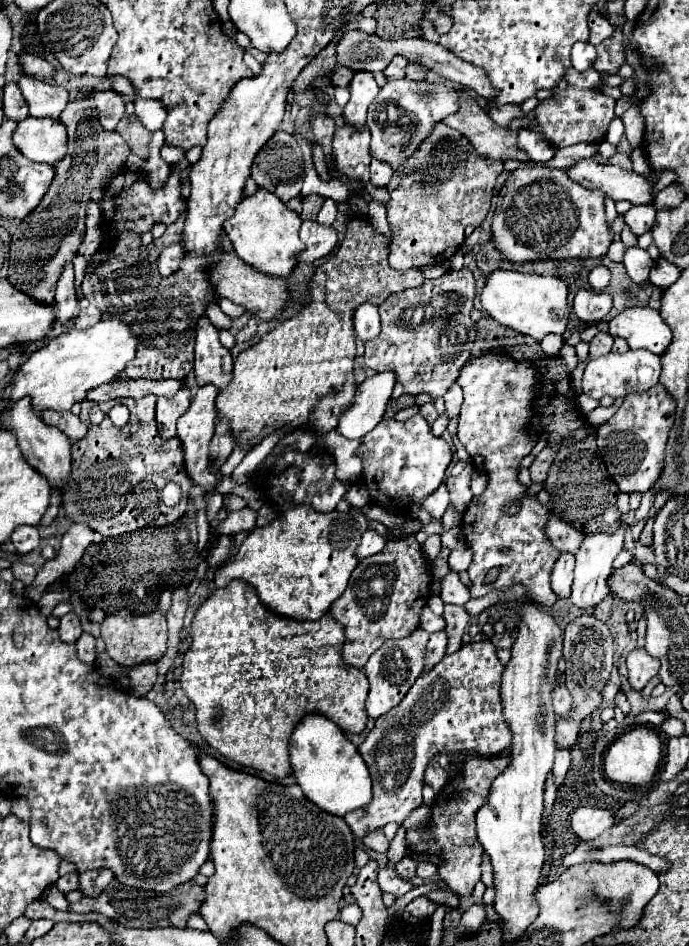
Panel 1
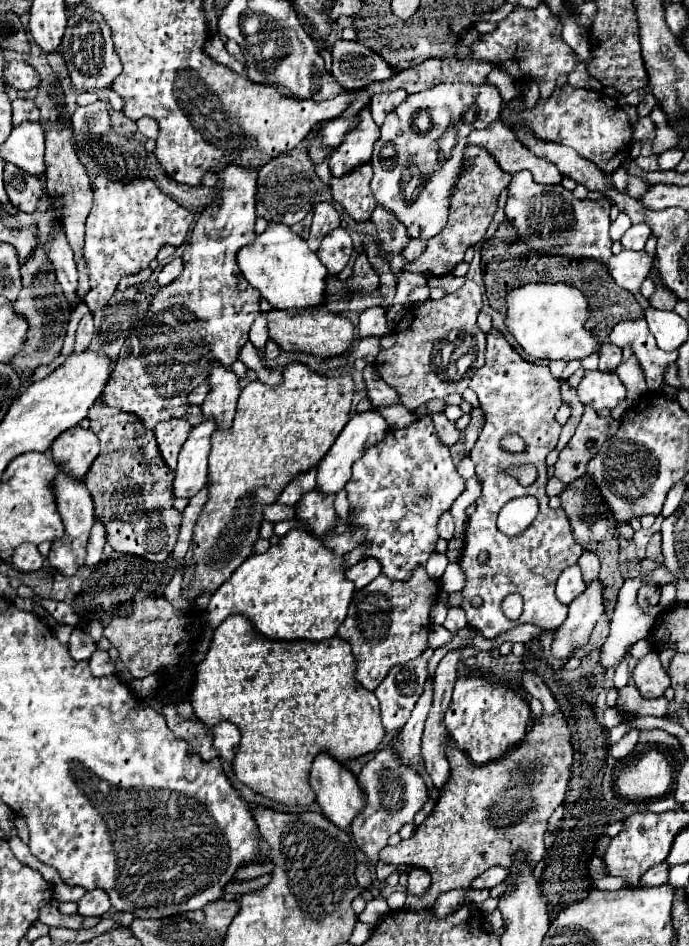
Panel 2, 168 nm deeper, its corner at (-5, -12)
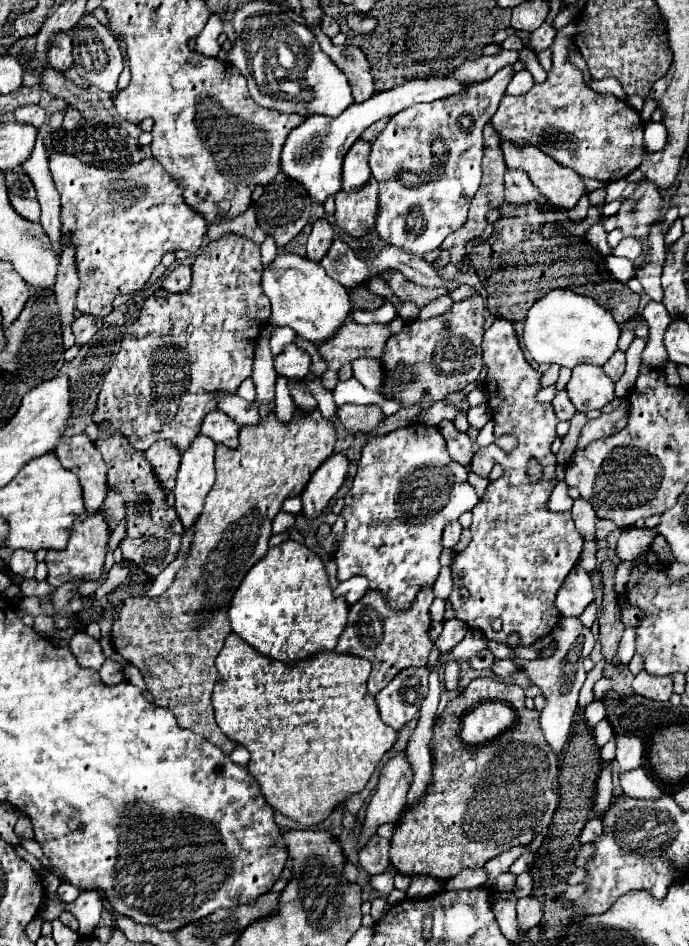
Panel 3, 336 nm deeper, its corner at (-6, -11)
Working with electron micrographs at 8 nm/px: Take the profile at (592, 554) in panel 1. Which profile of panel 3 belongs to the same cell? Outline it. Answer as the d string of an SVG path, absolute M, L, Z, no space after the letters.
M560 618L556 628L552 630L552 638L556 642L556 652L550 658L536 658L536 660L520 660L516 658L514 664L524 670L532 684L540 686L546 696L546 706L540 712L540 726L544 732L546 742L554 748L556 754L562 752L564 742L568 740L568 730L572 724L572 716L578 708L578 692L582 688L582 682L586 678L586 670L582 668L582 660L592 652L594 648L594 634L590 628L586 628L580 618Z

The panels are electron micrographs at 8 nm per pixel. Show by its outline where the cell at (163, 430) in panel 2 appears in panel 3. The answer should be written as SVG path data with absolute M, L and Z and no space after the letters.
M164 440L154 442L154 446L150 446L146 450L146 458L150 460L150 464L166 492L174 490L180 456L182 456L182 452L176 450L176 446L172 446L172 442L164 442Z

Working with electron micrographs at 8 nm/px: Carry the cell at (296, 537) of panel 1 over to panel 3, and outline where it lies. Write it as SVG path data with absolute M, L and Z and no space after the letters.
M286 540L248 570L228 606L232 630L268 658L296 662L322 650L334 650L348 618L348 604L336 598L322 558L308 546Z

